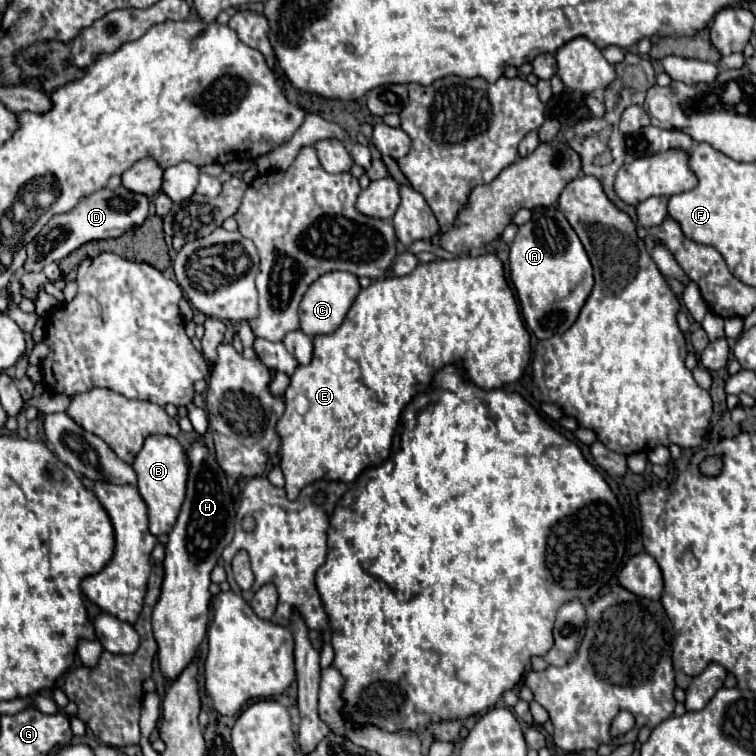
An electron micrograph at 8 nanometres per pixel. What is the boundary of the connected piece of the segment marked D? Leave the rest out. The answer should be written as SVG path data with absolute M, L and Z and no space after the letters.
M120 185L116 189L104 187L100 191L94 191L94 193L90 193L90 197L82 197L82 201L70 213L54 215L42 227L42 231L36 235L36 239L26 245L28 259L24 263L24 269L42 271L48 263L58 263L60 259L64 259L66 255L70 255L72 251L76 251L80 245L84 245L88 241L114 239L114 237L128 233L130 229L142 225L146 221L146 217L148 217L148 197L146 195L134 193L134 191L126 189L124 185Z

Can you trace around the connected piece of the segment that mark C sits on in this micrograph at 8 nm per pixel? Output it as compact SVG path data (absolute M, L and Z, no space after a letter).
M346 271L324 273L322 277L318 277L318 281L314 281L314 285L310 285L306 295L302 297L300 329L310 337L336 331L340 327L340 323L344 321L346 311L350 309L350 305L358 293L360 293L360 283L358 283L358 277L354 277L352 273L346 273Z

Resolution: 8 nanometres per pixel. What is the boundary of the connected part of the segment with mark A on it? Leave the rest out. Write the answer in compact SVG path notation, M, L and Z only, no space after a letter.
M556 205L532 209L532 219L518 227L510 247L510 279L516 287L524 321L538 339L564 333L578 319L594 285L592 265L576 231Z

